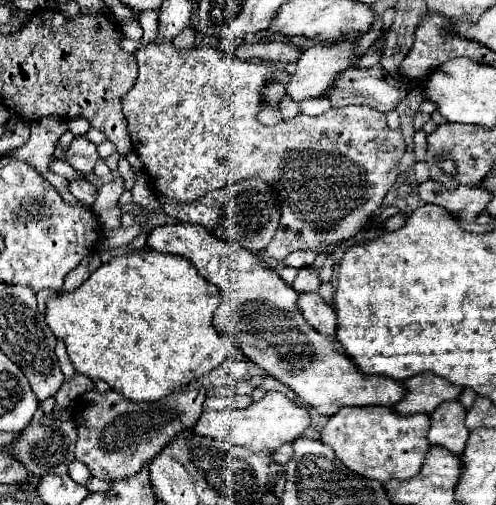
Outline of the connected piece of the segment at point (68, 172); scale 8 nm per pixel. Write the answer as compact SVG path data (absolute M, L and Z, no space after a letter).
M54 161L54 163L52 163L52 167L50 167L50 171L54 171L54 173L58 173L58 175L62 175L62 177L64 177L64 179L68 179L68 181L82 179L82 175L80 175L78 171L74 171L66 161Z

